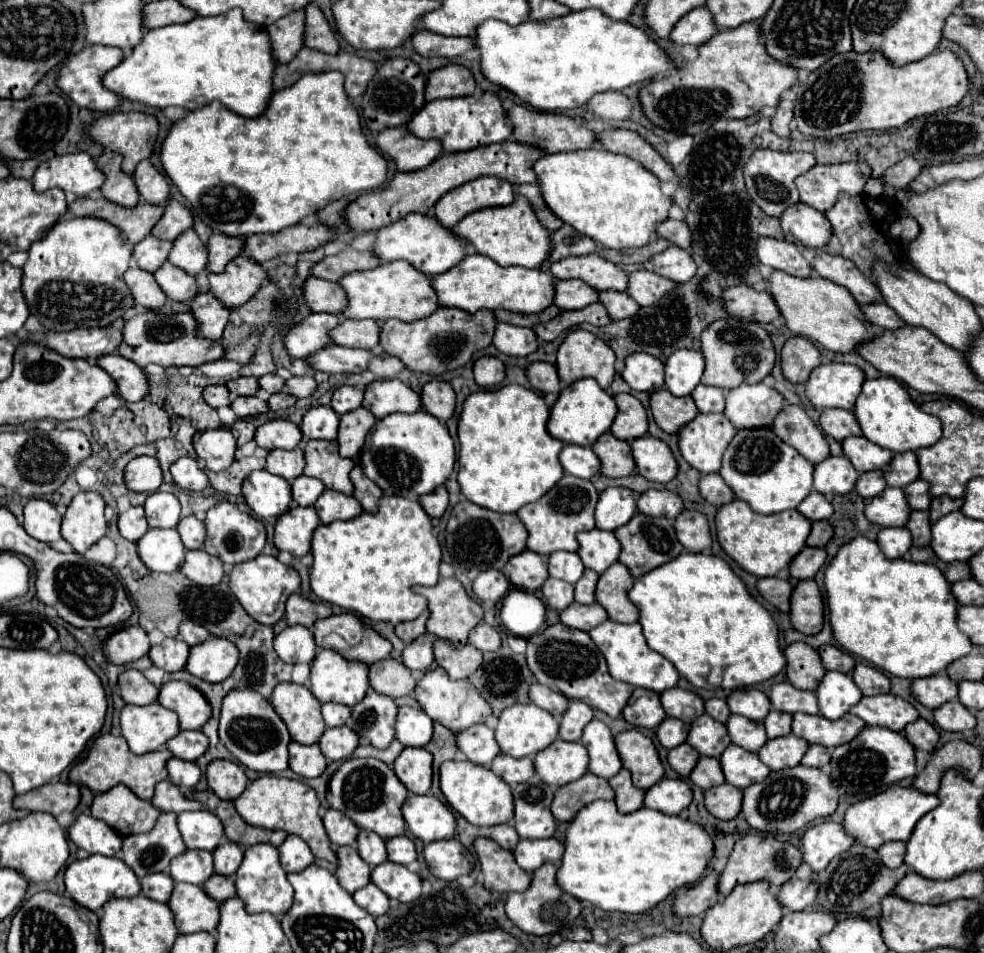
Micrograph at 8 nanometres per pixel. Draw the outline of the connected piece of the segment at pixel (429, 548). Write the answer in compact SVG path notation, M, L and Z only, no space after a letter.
M402 496L382 498L380 508L374 514L362 512L354 520L338 520L334 524L318 526L312 538L312 554L314 564L310 570L310 586L320 600L346 608L364 618L386 620L392 624L414 620L426 610L426 598L414 594L410 588L414 584L434 586L438 582L438 566L442 560L442 548L438 538L432 534L430 516L424 512L418 500L408 500Z

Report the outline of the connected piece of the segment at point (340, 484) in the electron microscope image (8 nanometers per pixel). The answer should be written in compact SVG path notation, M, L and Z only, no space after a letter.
M308 440L304 448L306 456L306 476L314 476L324 482L326 488L338 490L342 494L352 494L354 486L348 478L354 462L350 458L342 458L338 454L336 440Z

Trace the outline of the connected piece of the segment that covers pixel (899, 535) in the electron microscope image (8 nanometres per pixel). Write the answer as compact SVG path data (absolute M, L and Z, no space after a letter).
M882 528L878 534L878 544L888 558L904 556L906 550L912 546L910 530L906 530L906 528Z

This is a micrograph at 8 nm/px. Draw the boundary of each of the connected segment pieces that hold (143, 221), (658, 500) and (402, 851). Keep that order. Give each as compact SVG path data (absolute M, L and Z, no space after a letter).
M78 198L70 206L70 212L74 216L90 216L90 218L102 218L116 226L120 234L126 238L128 244L140 242L144 236L150 234L152 226L162 216L162 206L154 204L138 204L134 208L122 208L118 204L108 202L106 198Z
M646 490L638 496L638 510L648 516L664 516L674 520L682 510L682 498L670 490Z
M394 836L390 840L386 840L386 848L388 848L388 860L396 862L396 864L410 864L416 860L416 848L414 842L408 836Z

